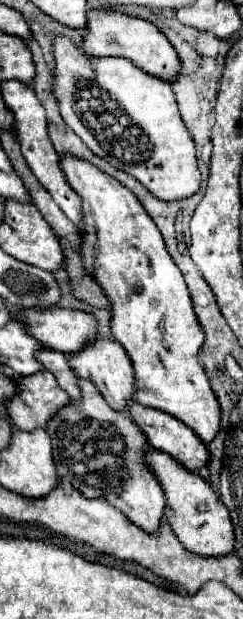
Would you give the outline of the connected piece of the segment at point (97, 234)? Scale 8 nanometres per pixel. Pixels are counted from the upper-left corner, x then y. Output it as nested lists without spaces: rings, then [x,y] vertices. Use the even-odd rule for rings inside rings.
[[[70,155],[60,159],[62,171],[72,185],[72,189],[82,197],[84,209],[84,235],[82,235],[82,255],[86,269],[98,279],[104,293],[112,303],[112,335],[126,349],[132,359],[136,375],[136,399],[138,403],[170,413],[190,427],[206,445],[214,441],[220,431],[222,409],[218,397],[214,395],[204,367],[198,361],[198,349],[204,343],[204,329],[192,307],[188,287],[178,271],[176,263],[164,247],[164,239],[156,223],[146,215],[144,207],[138,203],[132,191],[126,191],[114,177],[98,171],[98,167],[72,159]]]

